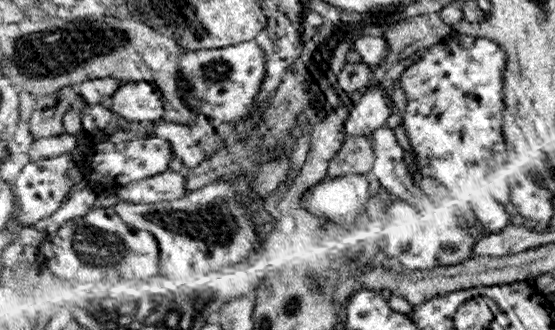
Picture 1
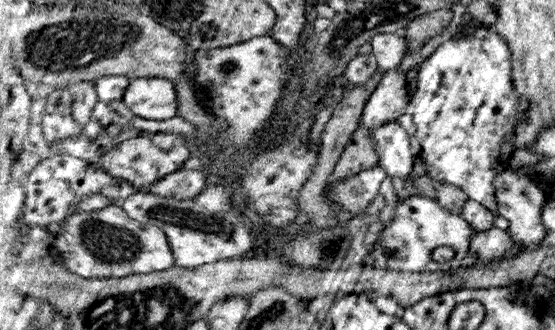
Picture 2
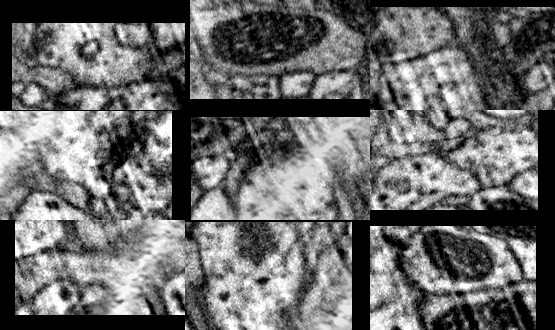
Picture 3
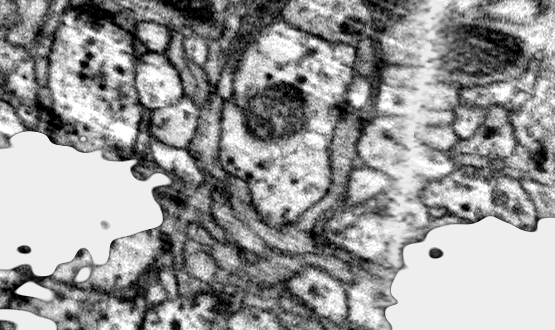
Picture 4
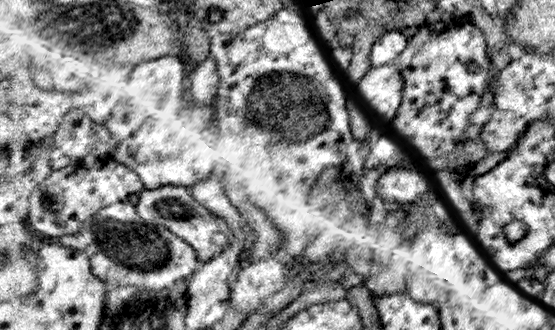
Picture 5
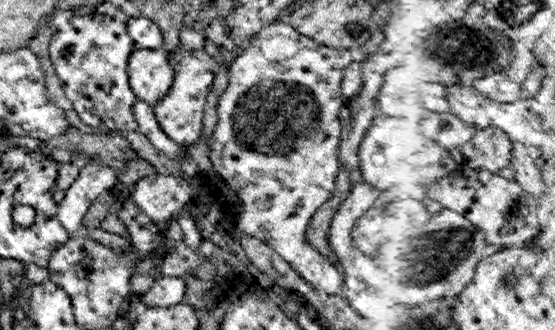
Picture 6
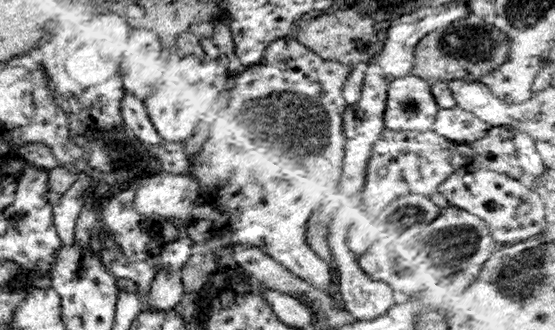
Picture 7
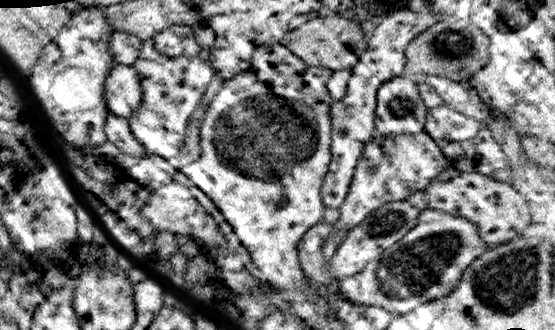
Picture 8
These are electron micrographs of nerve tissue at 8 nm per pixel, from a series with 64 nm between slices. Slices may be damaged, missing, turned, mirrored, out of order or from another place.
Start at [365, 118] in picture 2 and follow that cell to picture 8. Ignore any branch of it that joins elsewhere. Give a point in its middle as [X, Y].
[121, 94]

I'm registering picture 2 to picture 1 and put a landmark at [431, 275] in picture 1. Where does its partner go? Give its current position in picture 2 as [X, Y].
[420, 279]

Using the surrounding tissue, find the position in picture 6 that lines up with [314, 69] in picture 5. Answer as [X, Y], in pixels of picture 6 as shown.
[250, 79]

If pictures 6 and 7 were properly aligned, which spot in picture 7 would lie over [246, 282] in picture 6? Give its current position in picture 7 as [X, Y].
[239, 285]

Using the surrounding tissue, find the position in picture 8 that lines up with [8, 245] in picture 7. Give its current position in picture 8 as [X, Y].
[24, 240]

